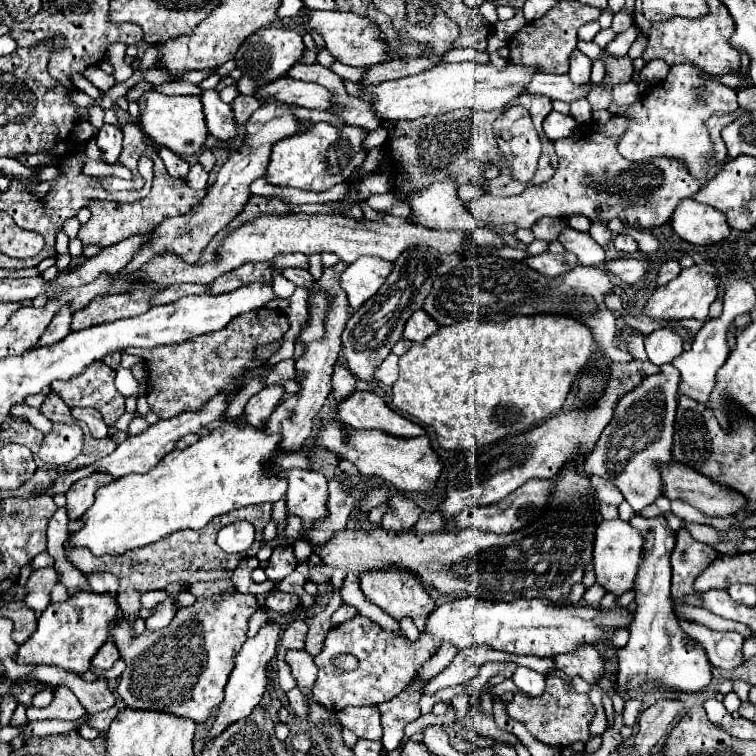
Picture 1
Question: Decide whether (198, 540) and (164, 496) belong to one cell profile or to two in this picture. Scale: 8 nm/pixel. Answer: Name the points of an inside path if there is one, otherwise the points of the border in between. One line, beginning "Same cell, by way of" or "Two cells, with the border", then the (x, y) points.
Two cells, with the border (160, 541), (168, 535), (175, 534), (176, 531), (202, 529), (202, 527), (211, 523), (212, 519), (215, 519), (217, 516), (228, 514)

